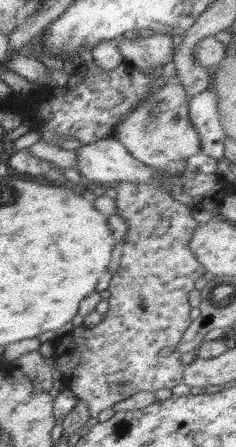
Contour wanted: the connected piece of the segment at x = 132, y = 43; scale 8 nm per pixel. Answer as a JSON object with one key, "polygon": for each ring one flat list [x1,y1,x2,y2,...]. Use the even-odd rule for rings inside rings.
{"polygon":[[155,33,150,37,138,37,134,40,118,38,123,58,142,70,160,70,171,61,174,54,172,36]]}

